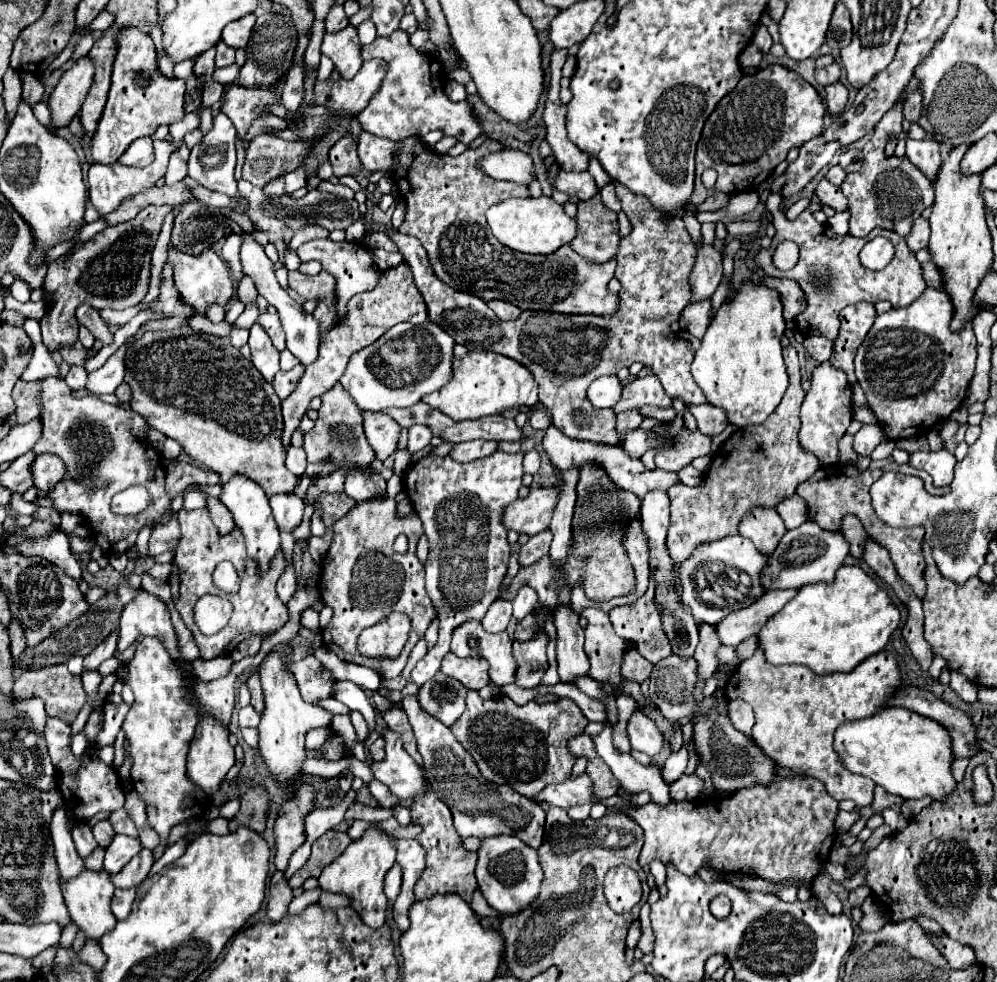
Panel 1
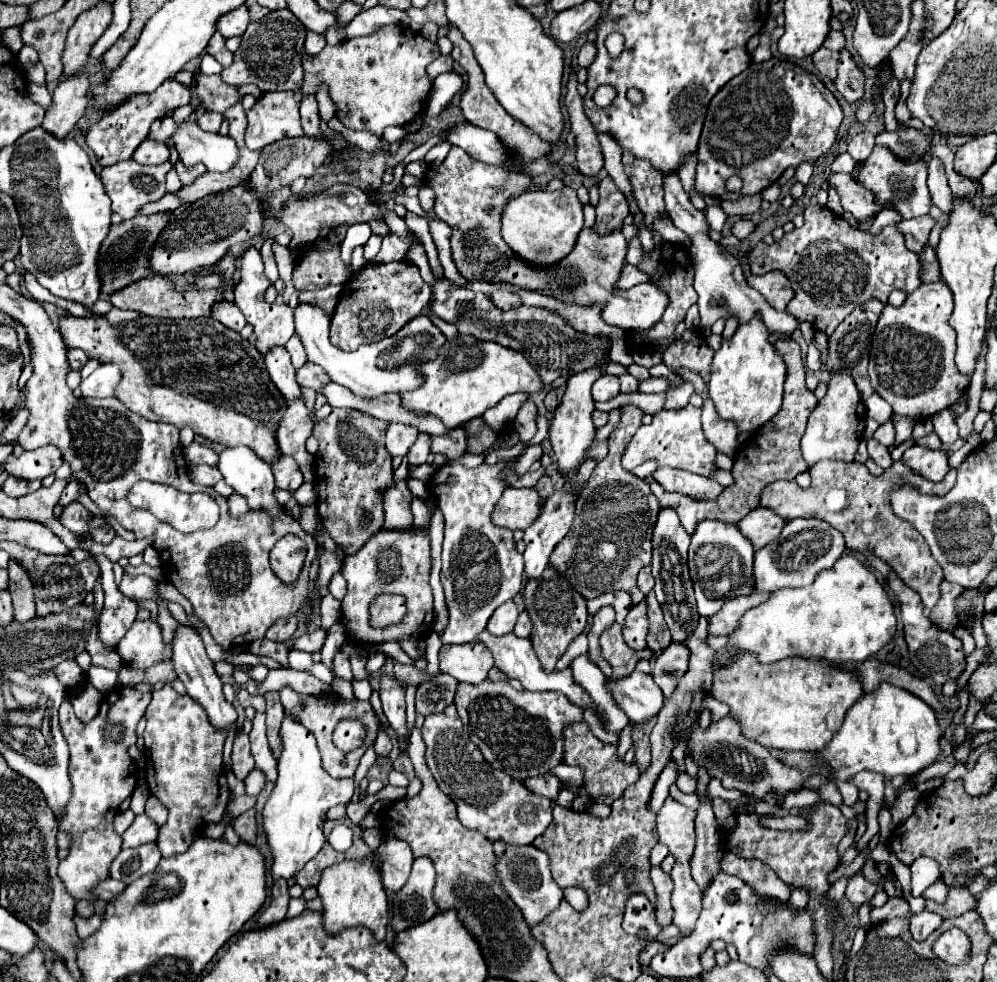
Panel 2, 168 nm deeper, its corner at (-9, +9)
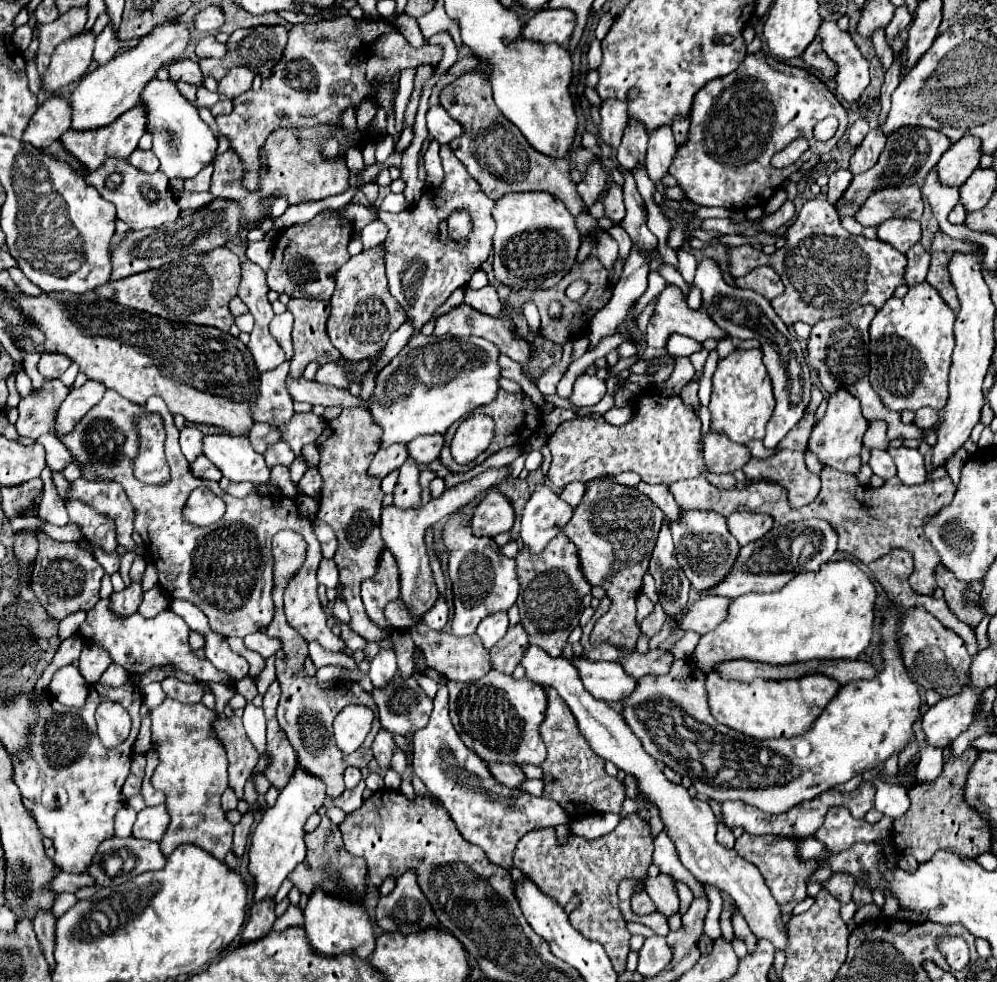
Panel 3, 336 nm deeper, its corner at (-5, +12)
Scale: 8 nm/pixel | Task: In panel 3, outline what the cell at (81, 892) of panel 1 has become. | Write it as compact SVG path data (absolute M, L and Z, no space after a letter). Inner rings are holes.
M132 682L120 688L90 684L84 708L68 708L58 704L52 696L32 696L38 708L38 720L30 728L32 752L28 756L10 756L14 768L14 784L20 788L24 808L34 816L42 836L52 838L56 856L54 864L64 872L82 874L102 840L114 836L114 816L126 804L122 800L122 784L128 778L132 762L132 744L140 730L140 688ZM102 700L122 700L122 706L132 718L130 736L114 746L98 746L98 732L94 722L96 706Z

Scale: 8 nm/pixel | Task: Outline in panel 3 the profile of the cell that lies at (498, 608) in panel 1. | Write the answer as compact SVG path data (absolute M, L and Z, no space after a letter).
M496 612L496 614L482 620L476 634L480 636L484 648L490 650L498 640L504 638L506 630L508 630L508 614L506 612Z

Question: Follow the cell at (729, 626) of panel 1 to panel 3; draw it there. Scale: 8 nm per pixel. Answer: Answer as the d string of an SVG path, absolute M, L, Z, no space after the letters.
M704 594L704 596L700 596L698 602L688 606L684 616L678 620L678 628L686 630L686 632L690 630L690 632L696 632L702 636L702 634L714 630L726 618L728 604L730 604L730 598Z

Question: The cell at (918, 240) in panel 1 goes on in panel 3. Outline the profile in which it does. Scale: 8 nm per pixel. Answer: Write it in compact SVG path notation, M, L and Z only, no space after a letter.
M886 220L878 226L878 238L892 244L902 254L920 242L920 222L914 220Z

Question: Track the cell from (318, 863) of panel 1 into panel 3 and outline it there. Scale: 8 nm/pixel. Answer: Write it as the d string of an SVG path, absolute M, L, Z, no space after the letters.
M322 812L322 820L320 820L318 828L314 832L306 834L304 842L308 848L304 864L298 864L296 872L292 872L292 876L288 876L292 880L292 884L300 890L300 894L310 896L314 890L324 890L326 894L336 896L336 898L346 898L348 902L364 902L366 892L368 892L366 862L362 858L346 852L340 828L336 824L332 824L324 812Z

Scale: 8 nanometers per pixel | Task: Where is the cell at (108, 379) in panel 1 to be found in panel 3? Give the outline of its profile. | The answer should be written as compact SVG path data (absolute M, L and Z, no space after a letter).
M88 380L78 390L70 390L70 394L66 396L66 400L62 402L62 406L58 408L58 414L56 414L56 436L58 438L68 436L68 432L72 432L76 422L80 422L82 416L86 416L86 412L96 402L100 402L104 392L106 392L104 384L92 382L92 380Z

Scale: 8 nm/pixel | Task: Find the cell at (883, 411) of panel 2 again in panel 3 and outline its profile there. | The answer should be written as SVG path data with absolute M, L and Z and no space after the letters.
M870 422L870 428L868 428L866 436L864 436L864 446L866 446L868 450L874 450L874 448L886 450L888 444L890 444L890 440L888 440L888 436L886 436L886 426L884 426L884 422Z

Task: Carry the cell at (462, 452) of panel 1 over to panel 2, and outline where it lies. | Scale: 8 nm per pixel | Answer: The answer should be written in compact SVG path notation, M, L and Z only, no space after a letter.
M452 429L446 435L432 437L432 451L444 453L448 459L466 455L466 449L468 449L468 433L462 429Z

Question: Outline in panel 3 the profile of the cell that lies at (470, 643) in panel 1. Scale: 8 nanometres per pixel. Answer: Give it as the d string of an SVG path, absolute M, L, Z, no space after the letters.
M528 646L522 662L526 668L526 676L536 682L542 684L544 688L556 688L558 694L562 696L562 700L568 704L568 708L572 710L576 722L578 722L578 730L580 734L586 738L586 742L590 744L590 748L604 760L610 760L618 770L630 774L636 778L638 784L638 796L644 796L644 800L648 804L652 804L658 810L658 816L668 832L668 838L674 842L676 852L680 862L704 884L714 884L718 886L722 892L726 892L734 904L738 906L740 914L746 918L752 934L756 938L766 938L770 940L776 948L784 950L786 948L786 926L782 922L782 914L780 914L780 906L776 904L776 900L772 898L760 870L746 862L742 856L738 856L736 850L728 850L724 846L720 846L714 838L716 834L716 816L712 812L712 808L696 798L690 798L688 790L684 786L676 786L670 780L666 780L666 776L662 774L662 766L652 760L652 756L648 756L648 752L644 752L640 740L634 736L634 732L628 728L628 724L624 722L622 714L618 714L616 710L612 710L608 704L596 700L582 684L574 664L566 658L552 658L548 656L544 650L536 648L536 646Z

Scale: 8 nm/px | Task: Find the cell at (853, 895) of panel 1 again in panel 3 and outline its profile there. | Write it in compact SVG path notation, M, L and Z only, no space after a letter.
M830 876L826 882L822 882L822 888L828 890L830 894L836 894L842 904L852 900L854 884L852 884L852 880L848 880L848 876L846 878L844 876Z

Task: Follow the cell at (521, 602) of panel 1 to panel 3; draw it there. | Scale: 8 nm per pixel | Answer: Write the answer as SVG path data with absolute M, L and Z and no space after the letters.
M546 484L536 486L522 512L522 542L528 544L532 552L542 552L546 544L570 522L572 514L574 510Z

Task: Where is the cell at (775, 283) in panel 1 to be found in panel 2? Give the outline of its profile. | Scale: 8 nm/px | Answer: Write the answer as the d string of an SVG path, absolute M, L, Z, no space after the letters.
M773 270L763 275L750 275L747 283L756 291L760 291L776 311L786 311L788 301L792 301L792 285L782 271Z

